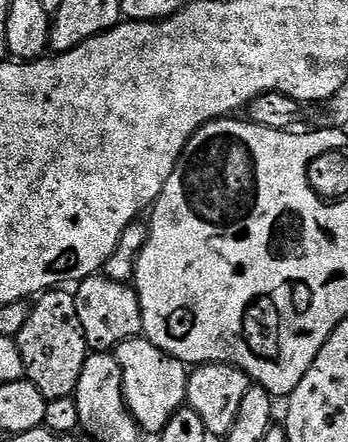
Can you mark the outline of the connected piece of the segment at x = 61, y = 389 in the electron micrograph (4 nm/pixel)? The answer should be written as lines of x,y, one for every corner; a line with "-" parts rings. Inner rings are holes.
55,288
37,295
17,339
20,357
24,359
25,381
36,384
36,388
40,388
40,392
48,400
73,398
75,388
80,384
80,372
84,372
84,360
88,353
73,293
66,288

